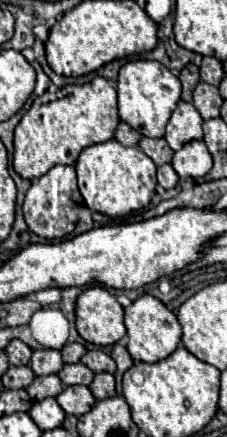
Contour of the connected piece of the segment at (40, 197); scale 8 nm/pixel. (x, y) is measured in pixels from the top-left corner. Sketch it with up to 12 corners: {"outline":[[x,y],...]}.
{"outline":[[75,168],[31,182],[23,214],[41,238],[75,230],[83,196]]}

